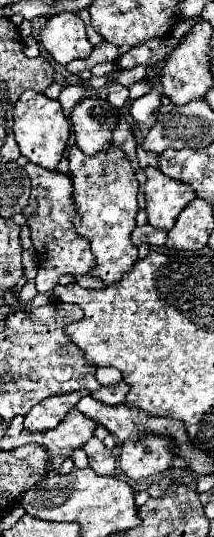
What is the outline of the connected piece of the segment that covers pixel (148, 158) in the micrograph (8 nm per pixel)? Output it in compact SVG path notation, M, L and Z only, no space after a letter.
M138 147L136 149L136 155L138 155L138 161L140 161L140 167L144 169L144 167L148 167L148 165L154 165L154 167L158 167L158 155L156 153L146 153L146 151L142 151L142 147Z

